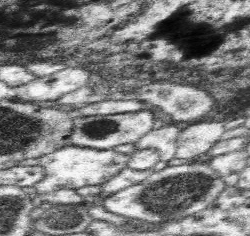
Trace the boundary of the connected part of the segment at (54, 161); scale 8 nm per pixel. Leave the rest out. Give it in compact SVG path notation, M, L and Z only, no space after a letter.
M65 146L56 149L53 153L48 153L43 157L38 157L32 161L25 160L18 166L40 165L44 169L44 178L38 181L34 187L34 193L50 194L57 190L78 190L86 186L102 186L106 181L115 177L129 163L130 156L116 153L113 149L90 149L78 146Z

